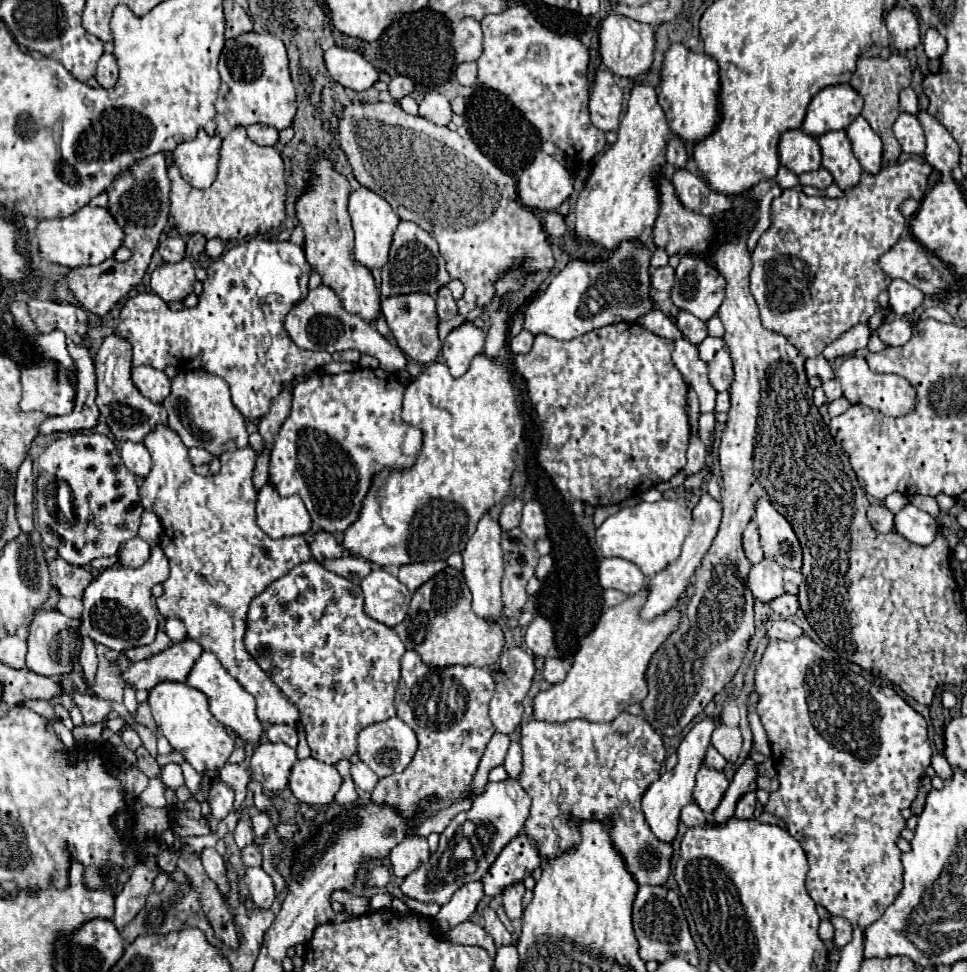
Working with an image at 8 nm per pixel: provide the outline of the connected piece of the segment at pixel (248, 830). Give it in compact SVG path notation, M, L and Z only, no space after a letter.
M242 816L238 820L238 826L234 830L234 840L236 840L238 848L244 848L244 846L254 842L254 830L252 830L252 824L250 824L248 816Z

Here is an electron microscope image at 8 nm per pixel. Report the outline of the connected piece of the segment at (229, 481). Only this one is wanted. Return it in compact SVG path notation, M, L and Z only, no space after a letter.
M156 426L144 444L154 464L140 488L140 502L160 518L164 526L160 548L170 560L170 576L162 582L164 594L158 598L158 612L164 618L182 620L188 638L216 654L228 674L256 698L260 722L288 724L298 730L300 710L252 660L244 648L244 632L250 600L296 564L310 560L304 536L274 540L258 528L254 512L258 492L252 484L256 452L250 446L224 452L220 456L222 470L214 476L200 476L188 460L188 448L168 426Z

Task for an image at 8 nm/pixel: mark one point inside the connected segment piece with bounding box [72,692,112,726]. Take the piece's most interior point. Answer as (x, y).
(94, 710)

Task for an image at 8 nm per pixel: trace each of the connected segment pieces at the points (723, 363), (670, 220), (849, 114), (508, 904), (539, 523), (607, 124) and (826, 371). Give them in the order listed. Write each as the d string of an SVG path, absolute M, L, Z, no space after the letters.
M724 346L722 350L716 352L714 360L710 362L710 384L718 390L724 392L730 388L732 380L734 380L734 370L732 370L732 360L730 360L730 352Z
M660 178L660 214L654 224L654 244L668 250L668 254L700 254L712 244L712 232L716 230L716 220L694 214L686 210L674 194L672 182Z
M850 84L828 86L812 98L802 130L814 138L828 130L844 130L860 112L862 96Z
M514 884L504 890L502 896L502 906L508 914L510 920L520 920L522 918L522 896L524 896L524 884Z
M530 500L524 504L522 510L522 520L520 520L520 530L530 538L530 540L540 540L548 536L546 530L546 516L536 500Z
M600 70L590 94L590 120L596 128L618 130L622 116L622 90L616 86L612 72Z
M816 356L816 358L806 358L804 362L804 368L806 368L806 374L808 376L818 376L820 380L830 380L834 378L834 372L828 364L828 360L824 356Z

